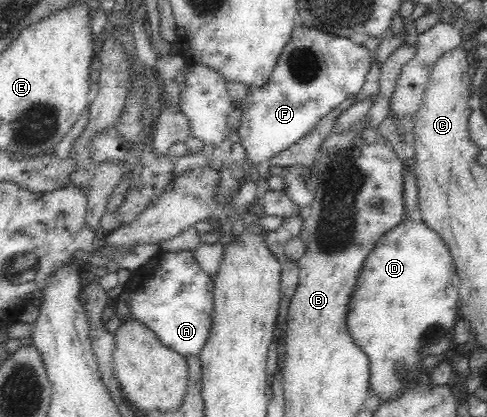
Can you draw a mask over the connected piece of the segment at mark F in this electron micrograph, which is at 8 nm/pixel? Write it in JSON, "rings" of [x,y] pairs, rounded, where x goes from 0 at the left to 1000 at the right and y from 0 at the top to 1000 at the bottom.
{"rings":[[[608,62],[563,161],[559,189],[536,211],[509,213],[507,230],[495,252],[499,273],[478,331],[501,353],[507,393],[530,405],[556,376],[620,333],[663,281],[669,281],[704,242],[739,223],[745,201],[756,189],[756,170],[764,151],[764,129],[743,106],[735,108],[710,91],[710,84],[692,86],[649,72],[649,67]]]}

